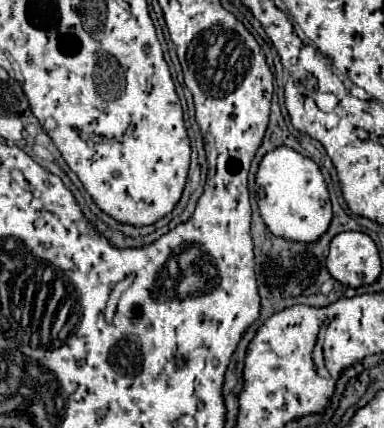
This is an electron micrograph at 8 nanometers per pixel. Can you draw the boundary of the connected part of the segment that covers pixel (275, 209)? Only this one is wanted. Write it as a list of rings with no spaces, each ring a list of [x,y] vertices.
[[[289,146],[267,152],[257,170],[259,212],[275,236],[295,242],[315,242],[329,228],[331,200],[319,166]]]

